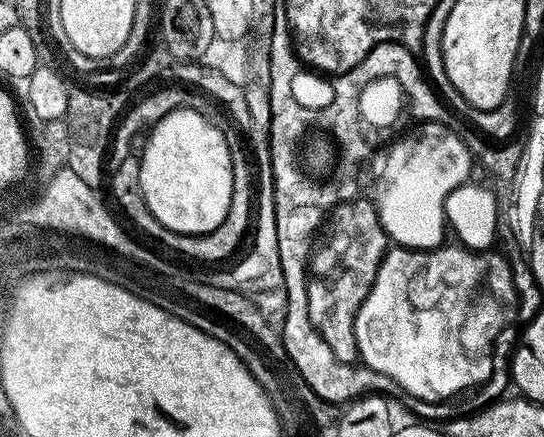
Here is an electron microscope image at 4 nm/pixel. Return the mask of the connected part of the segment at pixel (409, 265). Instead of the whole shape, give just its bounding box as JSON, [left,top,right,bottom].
[361,245,491,403]

